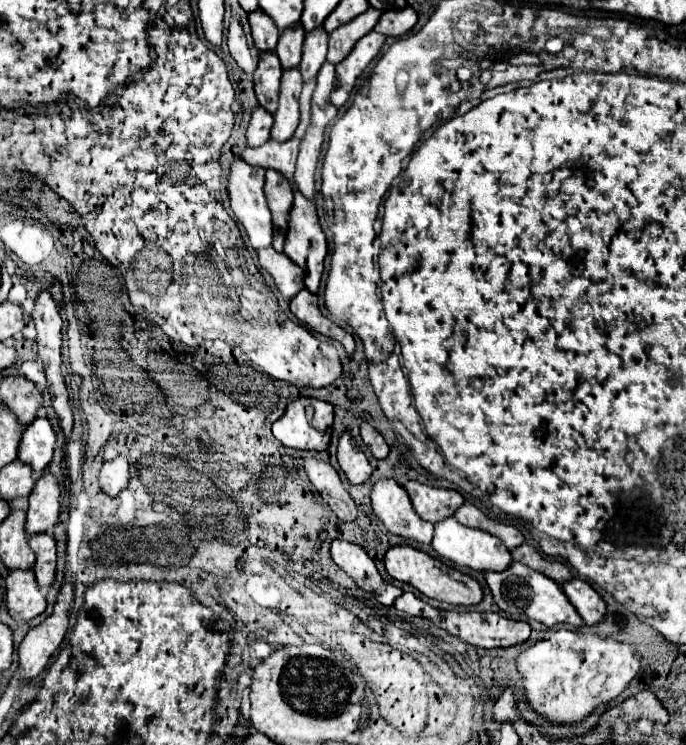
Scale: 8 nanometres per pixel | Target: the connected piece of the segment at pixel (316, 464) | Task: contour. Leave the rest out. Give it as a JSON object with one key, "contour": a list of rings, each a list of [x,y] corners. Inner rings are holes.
{"contour":[[[309,457],[305,459],[305,473],[313,487],[319,491],[323,501],[335,511],[341,521],[353,521],[357,517],[357,507],[351,495],[345,491],[339,473],[333,469],[331,463]]]}

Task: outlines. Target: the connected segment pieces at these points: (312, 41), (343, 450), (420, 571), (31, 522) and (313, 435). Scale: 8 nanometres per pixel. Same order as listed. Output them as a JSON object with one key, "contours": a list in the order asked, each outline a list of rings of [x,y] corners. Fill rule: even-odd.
{"contours":[[[[317,27],[315,31],[311,31],[305,37],[303,61],[299,65],[303,81],[317,77],[317,73],[319,73],[319,69],[325,63],[325,57],[327,57],[327,41],[329,41],[329,35],[325,33],[323,27]]],[[[345,431],[339,437],[339,445],[337,445],[337,461],[343,469],[343,473],[347,475],[347,479],[355,485],[363,483],[369,475],[371,475],[371,465],[365,457],[365,453],[361,451],[361,447],[355,443],[355,439],[351,437],[349,431]]],[[[393,545],[393,547],[389,547],[389,551],[385,553],[383,563],[385,563],[387,573],[393,579],[413,585],[415,589],[419,589],[427,597],[433,597],[433,599],[439,599],[439,601],[445,601],[445,603],[451,603],[451,605],[465,605],[465,607],[479,603],[481,597],[483,597],[481,585],[473,577],[469,577],[469,575],[445,565],[443,561],[433,559],[427,553],[423,553],[419,549],[413,549],[409,545]]],[[[45,473],[37,479],[31,495],[29,495],[29,509],[27,509],[27,533],[43,533],[53,527],[59,519],[61,511],[61,489],[57,479],[51,473]]],[[[313,397],[291,401],[281,419],[273,423],[273,435],[287,447],[323,451],[331,441],[333,405]]]]}

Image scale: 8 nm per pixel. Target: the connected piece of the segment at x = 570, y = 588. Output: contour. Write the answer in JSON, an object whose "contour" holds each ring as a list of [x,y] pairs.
{"contour":[[[573,577],[573,579],[565,581],[561,587],[563,587],[563,593],[567,595],[567,599],[573,603],[573,607],[577,609],[577,613],[583,617],[583,621],[587,625],[595,625],[595,623],[599,623],[599,619],[603,619],[605,601],[587,581]]]}

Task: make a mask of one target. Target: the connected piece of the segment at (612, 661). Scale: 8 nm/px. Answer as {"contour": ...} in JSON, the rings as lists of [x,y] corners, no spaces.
{"contour":[[[559,629],[551,639],[537,641],[523,651],[517,657],[517,669],[525,679],[523,687],[533,709],[545,713],[549,721],[575,723],[587,717],[597,705],[615,699],[639,673],[641,661],[631,645],[617,639]]]}

